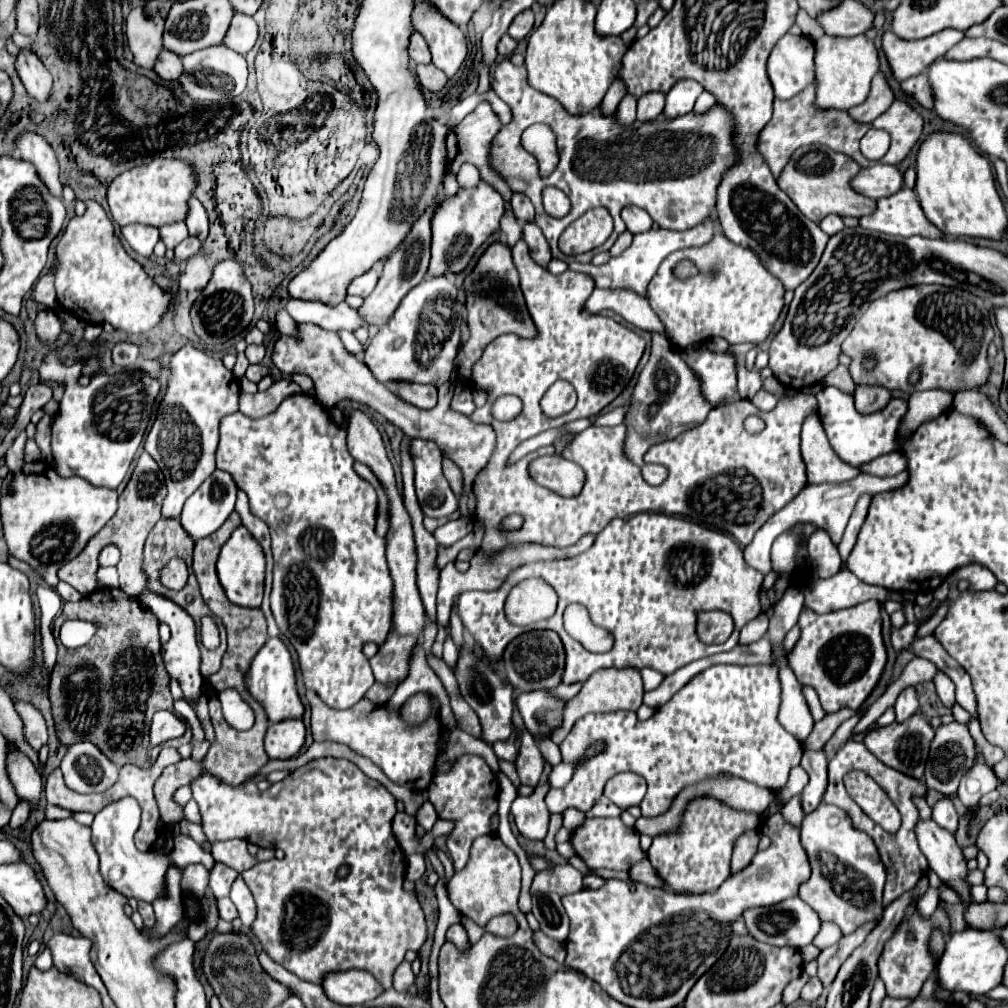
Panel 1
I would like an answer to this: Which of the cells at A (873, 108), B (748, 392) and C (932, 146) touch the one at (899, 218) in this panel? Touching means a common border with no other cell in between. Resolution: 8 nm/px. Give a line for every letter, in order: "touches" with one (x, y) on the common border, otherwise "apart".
A: apart
B: apart
C: touches (926, 215)

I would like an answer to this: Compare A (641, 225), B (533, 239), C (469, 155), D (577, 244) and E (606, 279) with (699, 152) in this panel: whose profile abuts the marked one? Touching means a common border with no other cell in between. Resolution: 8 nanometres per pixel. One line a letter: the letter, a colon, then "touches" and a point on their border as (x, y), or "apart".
A: touches (638, 207)
B: touches (544, 237)
C: touches (492, 164)
D: touches (579, 217)
E: touches (682, 230)

